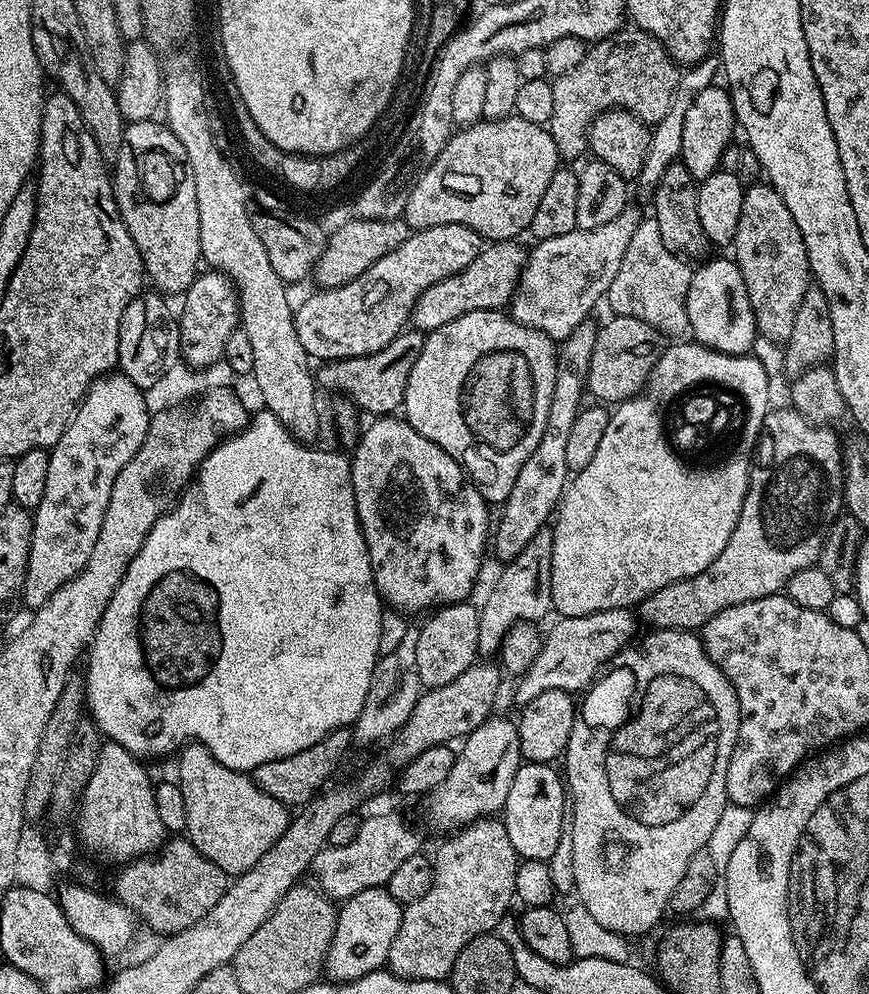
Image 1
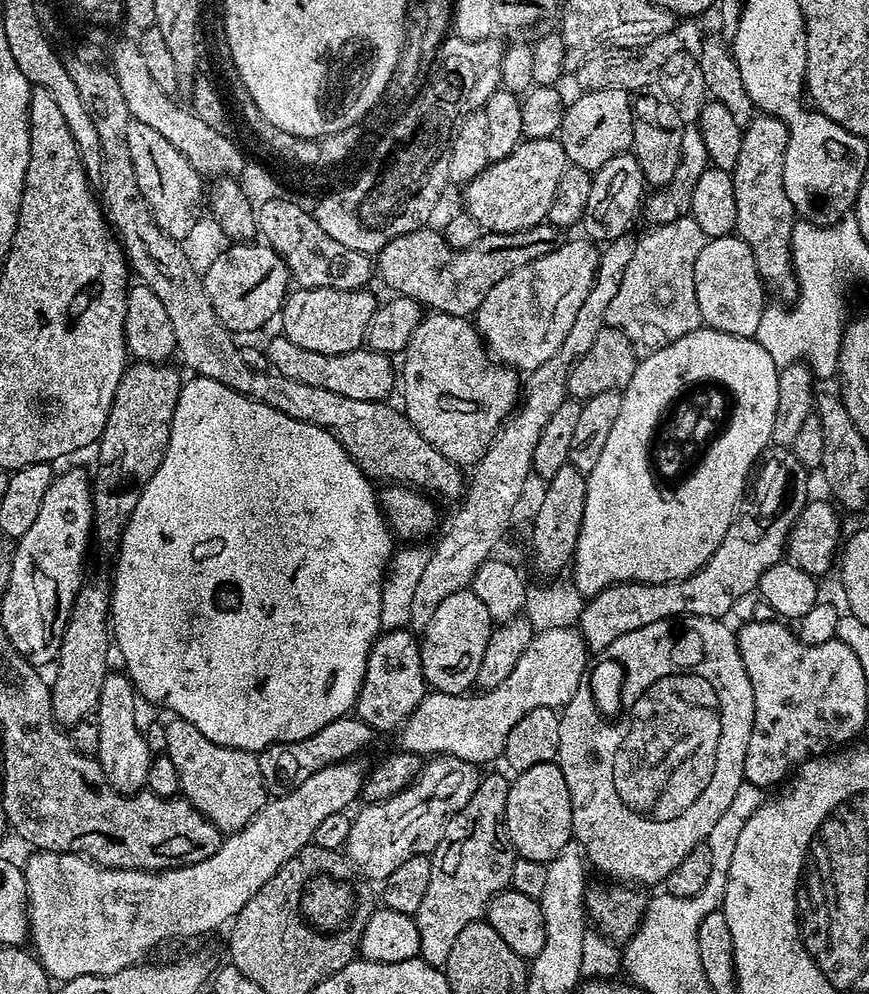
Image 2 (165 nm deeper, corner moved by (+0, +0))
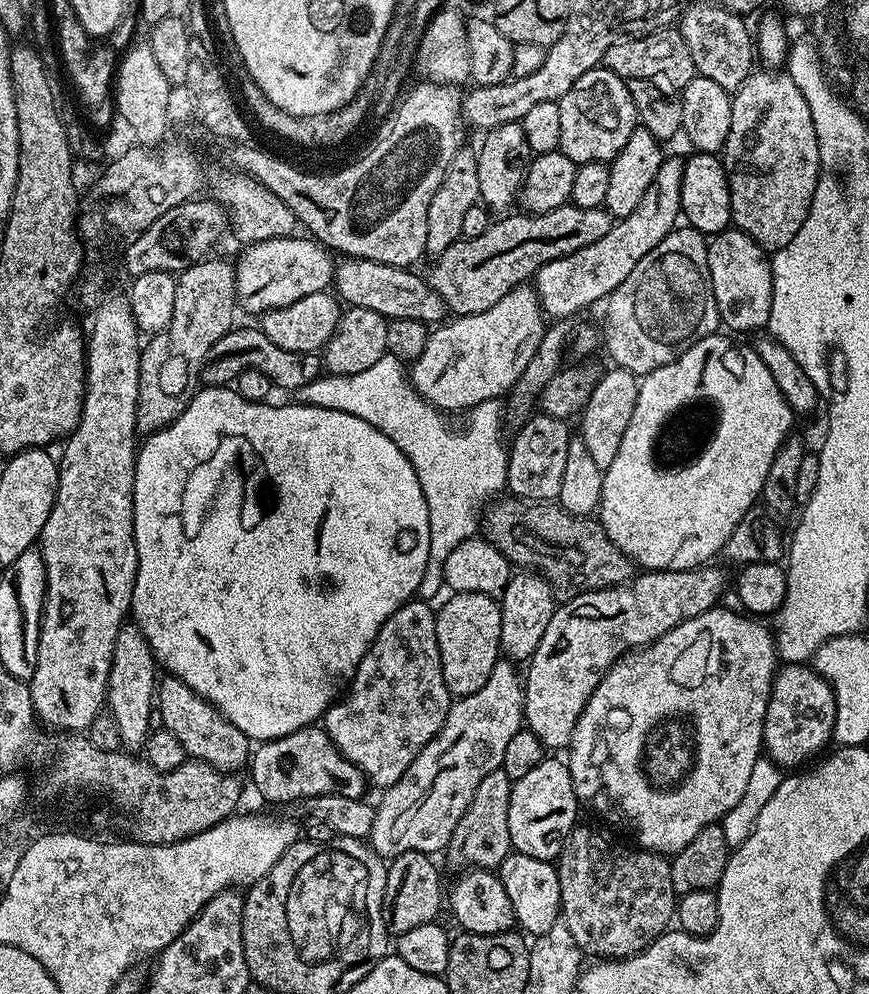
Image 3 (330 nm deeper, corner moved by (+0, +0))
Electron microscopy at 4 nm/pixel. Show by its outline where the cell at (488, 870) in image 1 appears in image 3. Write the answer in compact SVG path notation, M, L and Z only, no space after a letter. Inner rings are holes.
M501 767L495 768L493 772L486 774L486 778L482 778L482 782L478 782L478 790L474 790L474 798L466 814L462 814L446 849L448 860L456 870L470 868L496 870L508 853L513 851L508 829L508 811L513 783Z

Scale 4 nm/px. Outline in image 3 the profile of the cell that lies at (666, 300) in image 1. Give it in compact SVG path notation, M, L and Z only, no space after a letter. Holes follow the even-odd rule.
M691 226L673 228L610 295L606 297L608 309L604 312L602 348L608 351L611 363L618 368L630 370L642 378L658 366L666 366L680 357L687 348L702 338L713 335L721 327L718 306L714 302L712 280L708 276L708 240L705 233Z

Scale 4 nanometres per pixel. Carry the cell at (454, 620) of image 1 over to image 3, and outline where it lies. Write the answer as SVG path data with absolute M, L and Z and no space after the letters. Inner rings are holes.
M457 592L449 597L436 612L438 654L442 658L442 678L446 678L448 691L459 698L482 690L496 661L501 659L502 614L499 603L486 594Z

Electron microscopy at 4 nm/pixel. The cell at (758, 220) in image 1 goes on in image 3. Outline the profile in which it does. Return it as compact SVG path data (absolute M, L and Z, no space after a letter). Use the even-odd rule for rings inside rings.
M753 71L731 93L730 134L722 149L722 163L730 186L732 224L761 248L774 254L786 246L786 242L798 234L802 222L806 222L816 183L820 181L820 151L814 134L814 118L810 118L810 106L806 106L802 90L794 86L787 74L779 76L776 73L779 71L764 71L768 72Z

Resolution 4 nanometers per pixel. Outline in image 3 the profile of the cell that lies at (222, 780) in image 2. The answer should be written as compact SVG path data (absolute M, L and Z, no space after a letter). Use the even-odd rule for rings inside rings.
M164 674L159 677L154 704L158 709L159 723L166 730L170 730L174 738L178 738L185 755L206 762L220 772L233 774L239 773L239 768L249 763L248 736L242 734L238 726L231 724L213 704L194 694L194 690L190 690L190 686L186 686L186 682L182 682L177 676Z

